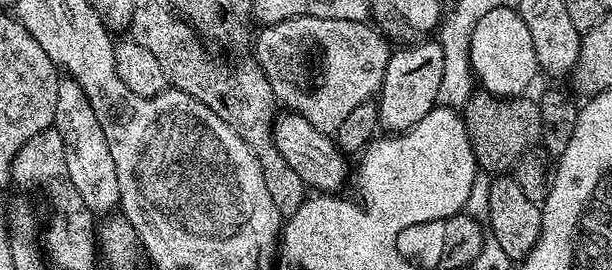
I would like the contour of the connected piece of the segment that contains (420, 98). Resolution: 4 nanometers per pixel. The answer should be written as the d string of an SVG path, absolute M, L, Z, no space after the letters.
M429 38L400 48L390 53L377 96L378 125L389 134L411 129L433 110L438 103L440 81L443 80L443 48L440 41Z

